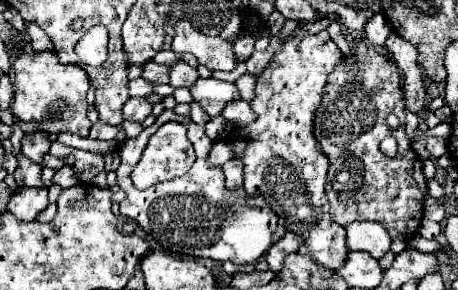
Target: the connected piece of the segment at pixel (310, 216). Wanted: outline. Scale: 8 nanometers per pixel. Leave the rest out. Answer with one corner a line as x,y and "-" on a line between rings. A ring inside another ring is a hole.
298,30
296,36
288,38
280,50
274,54
272,62
264,68
264,72
256,78
256,96
250,102
256,120
246,126
236,126
228,138
228,144
234,152
234,158
244,164
244,190
248,196
264,196
266,204
284,220
284,228
302,236
304,242
300,246
300,254
310,256
318,266
328,270
338,270
346,260
346,230
336,224
330,216
330,202
326,198
326,172
330,168
328,156
320,150
320,144
314,136
314,116
322,104
322,92
328,84
328,76
334,72
336,64
342,60
340,48
328,36
328,32
306,34

